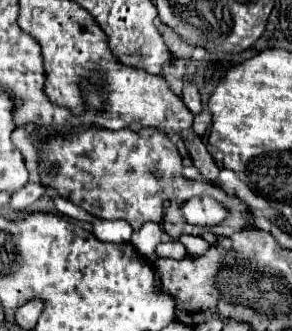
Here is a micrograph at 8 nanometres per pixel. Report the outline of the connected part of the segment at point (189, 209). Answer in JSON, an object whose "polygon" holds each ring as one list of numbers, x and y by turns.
{"polygon":[[210,196,186,200,180,206,180,212,192,226,218,226,230,216,230,210]]}

